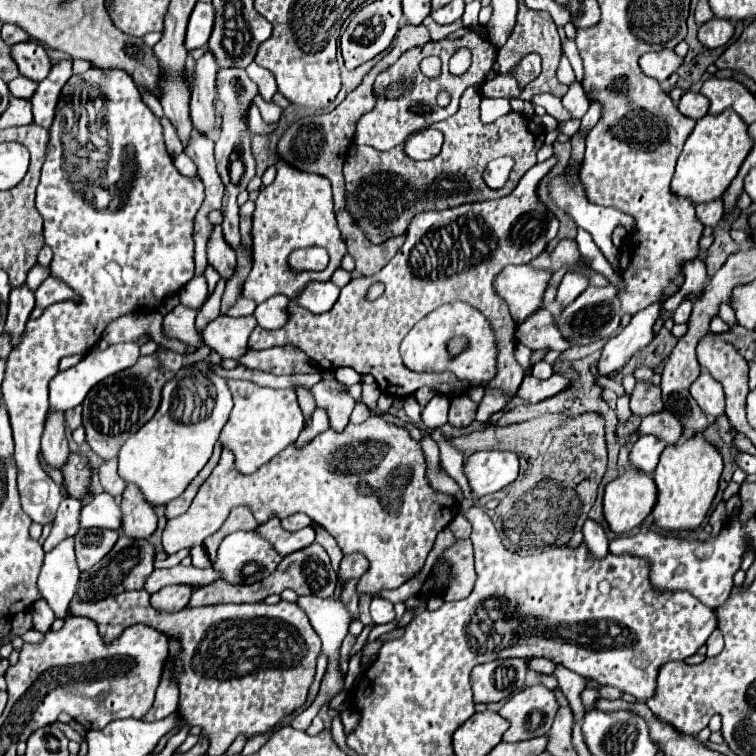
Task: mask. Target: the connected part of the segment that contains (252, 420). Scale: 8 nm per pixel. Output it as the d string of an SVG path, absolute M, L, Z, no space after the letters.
M228 379L226 383L234 397L234 409L218 441L224 449L234 453L236 469L244 475L250 475L298 439L298 433L304 429L304 417L298 407L296 391L292 389L268 389L252 381L234 379Z

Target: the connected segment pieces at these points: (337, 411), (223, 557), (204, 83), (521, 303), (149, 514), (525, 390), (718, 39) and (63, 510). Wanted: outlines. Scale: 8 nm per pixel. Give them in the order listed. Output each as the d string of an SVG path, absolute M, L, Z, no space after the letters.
M320 381L318 385L310 387L314 399L316 399L316 405L318 407L324 407L330 415L330 427L340 433L346 425L348 425L348 419L350 419L350 413L356 405L356 401L344 393L344 385L340 385L338 381Z
M234 531L230 535L224 537L224 541L218 547L218 555L214 561L214 571L220 573L220 579L232 585L246 585L246 583L254 583L254 581L262 581L266 575L270 575L278 561L282 557L274 551L274 547L258 537L254 531Z
M206 49L206 53L196 61L196 79L190 101L190 119L196 129L202 129L202 133L210 133L216 123L216 71L216 57L210 49Z
M508 265L496 275L496 293L506 301L512 319L522 323L530 313L542 307L542 297L550 273L534 273L526 265Z
M128 485L122 493L122 533L130 539L148 539L156 531L156 513L138 493L136 485Z
M554 373L550 379L546 379L546 381L540 381L540 379L528 375L528 377L522 381L522 385L520 385L520 389L518 389L516 395L518 395L520 399L524 399L524 401L538 403L538 401L542 401L542 399L546 399L546 397L556 395L558 391L562 391L562 389L566 389L566 387L568 387L568 379L564 379L562 375L556 375L556 373Z
M716 17L706 21L698 29L698 41L710 49L726 45L732 35L734 35L734 25L726 19L716 19Z
M66 497L60 503L56 519L54 519L54 527L52 527L50 535L48 535L48 539L44 541L44 551L50 551L54 545L58 545L58 541L78 533L80 509L82 509L82 501L76 499L76 497Z

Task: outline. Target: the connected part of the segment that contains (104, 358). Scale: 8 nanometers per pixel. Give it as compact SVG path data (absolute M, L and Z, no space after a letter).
M120 343L120 345L110 345L104 351L90 351L78 365L66 369L66 371L58 371L54 375L54 379L50 381L50 411L68 411L74 409L76 405L80 405L86 397L86 393L100 383L102 379L132 367L140 357L140 347L136 343Z

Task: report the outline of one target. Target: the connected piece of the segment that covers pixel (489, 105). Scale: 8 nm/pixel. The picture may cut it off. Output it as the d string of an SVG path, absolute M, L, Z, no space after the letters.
M482 97L482 101L480 101L480 119L482 119L482 123L492 123L494 119L498 119L498 117L510 113L510 111L512 109L510 109L508 99Z

